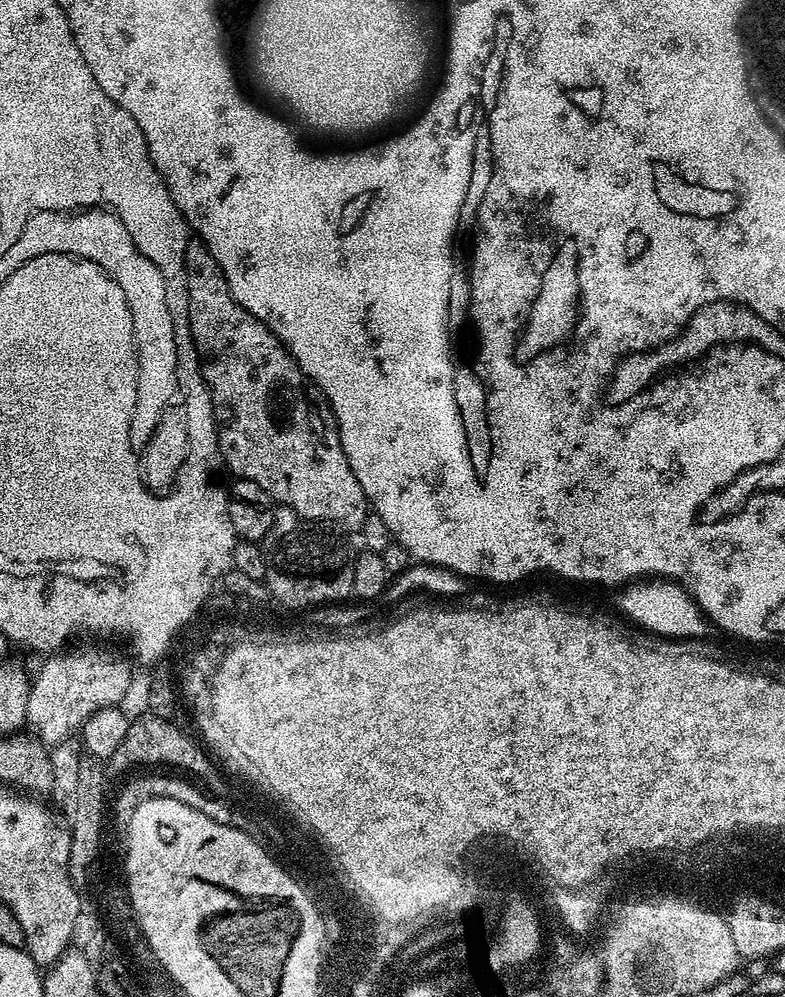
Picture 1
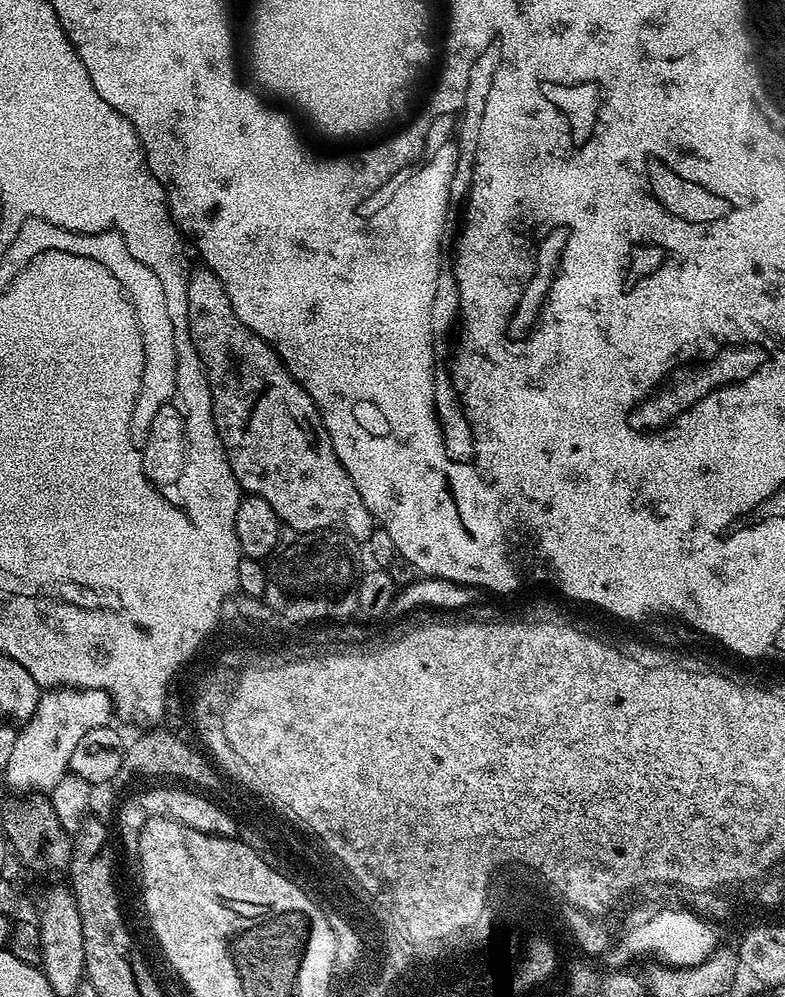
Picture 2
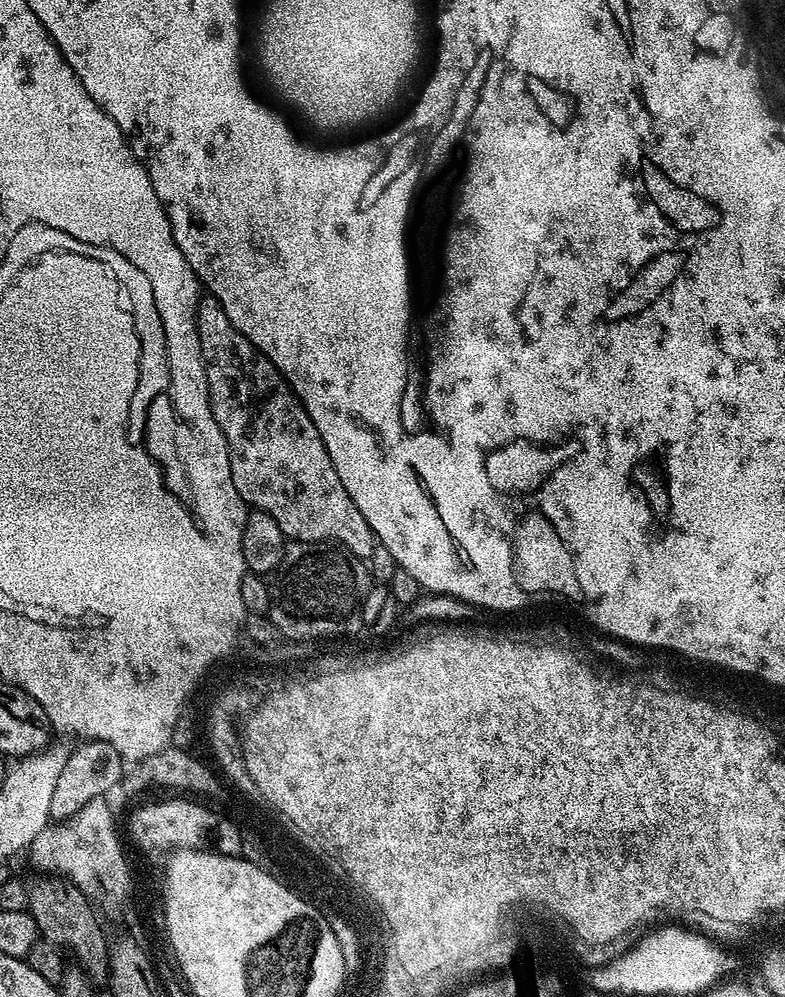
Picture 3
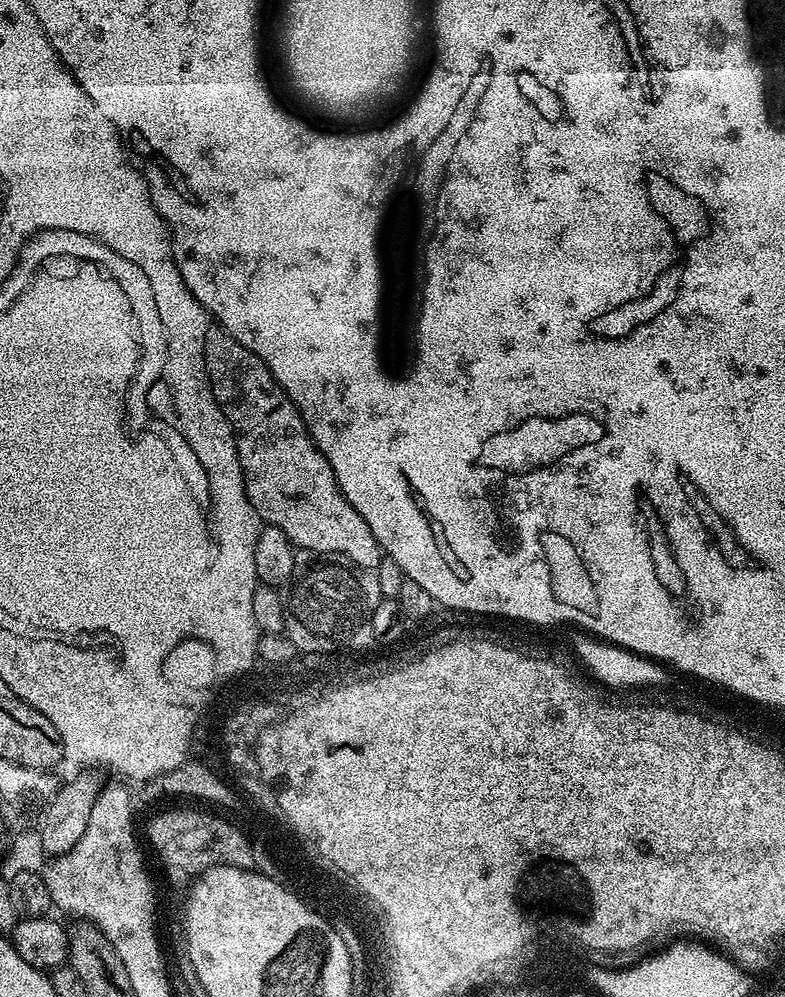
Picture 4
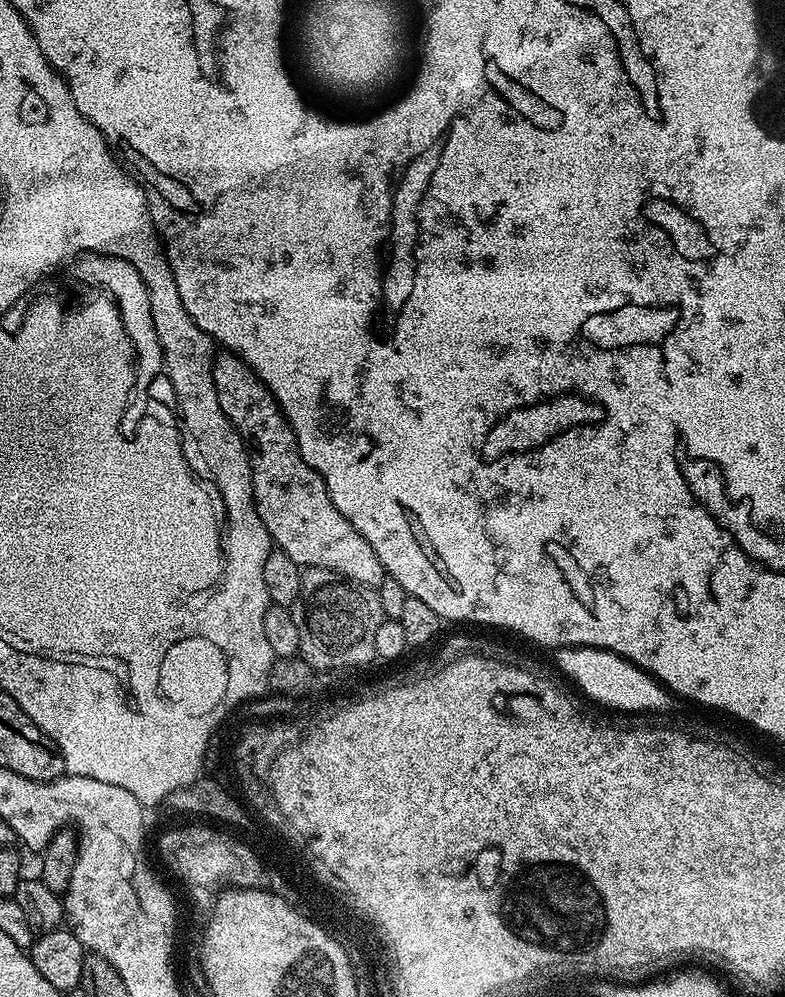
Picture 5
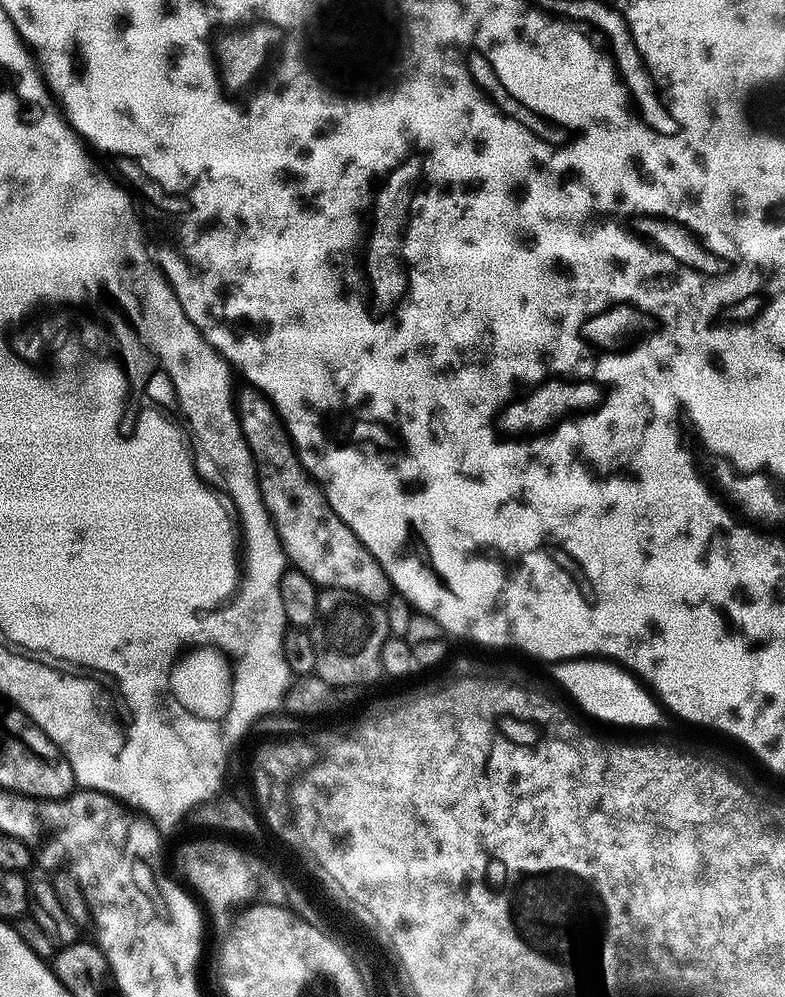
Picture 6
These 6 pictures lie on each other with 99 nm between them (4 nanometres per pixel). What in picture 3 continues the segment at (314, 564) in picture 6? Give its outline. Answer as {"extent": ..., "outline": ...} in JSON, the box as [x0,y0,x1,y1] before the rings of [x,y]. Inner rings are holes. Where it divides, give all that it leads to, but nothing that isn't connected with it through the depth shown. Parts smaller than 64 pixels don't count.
{"extent":[194,294,374,557],"outline":[[[204,294],[204,297],[200,300],[200,305],[198,305],[197,308],[195,305],[194,333],[200,343],[202,358],[204,359],[204,369],[206,370],[206,378],[208,379],[210,410],[214,414],[214,422],[218,426],[218,430],[222,430],[222,434],[228,443],[230,474],[232,475],[232,481],[238,490],[240,499],[244,501],[245,505],[251,506],[253,509],[270,514],[270,518],[274,518],[274,522],[278,522],[278,526],[289,541],[323,540],[325,542],[339,542],[352,553],[353,557],[371,557],[374,547],[373,530],[366,522],[366,518],[362,518],[362,510],[358,510],[358,506],[354,506],[350,494],[346,494],[346,486],[342,486],[342,478],[338,478],[338,470],[334,470],[334,462],[330,462],[330,454],[326,450],[326,446],[322,442],[322,438],[310,418],[310,414],[306,414],[306,410],[300,405],[300,399],[298,399],[295,392],[292,391],[292,385],[289,384],[288,381],[284,379],[284,375],[282,375],[267,358],[257,352],[251,342],[234,327],[228,315],[224,313],[224,307],[222,307],[219,300],[211,294]]]}

